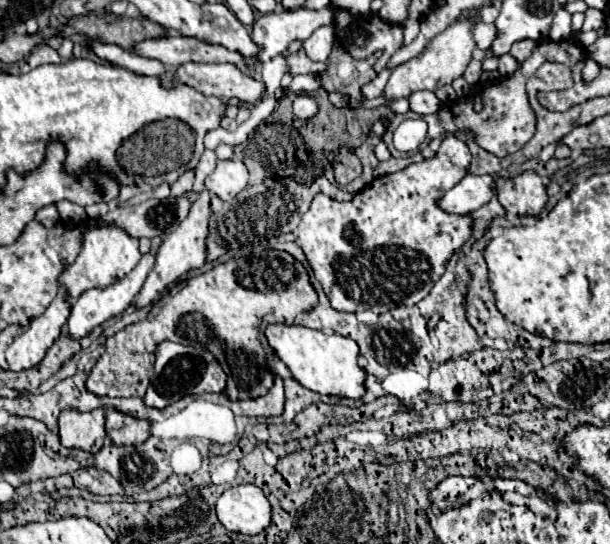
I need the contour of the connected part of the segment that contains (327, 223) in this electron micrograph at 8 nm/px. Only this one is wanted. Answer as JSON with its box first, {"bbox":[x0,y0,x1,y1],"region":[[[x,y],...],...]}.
{"bbox":[298,136,472,314],"region":[[[448,136],[434,158],[408,168],[374,178],[364,186],[350,202],[336,202],[324,194],[318,194],[310,210],[302,216],[298,226],[298,244],[304,250],[314,276],[324,286],[332,308],[346,312],[374,310],[376,314],[388,312],[400,304],[412,306],[426,298],[438,278],[444,274],[446,264],[454,252],[458,252],[472,234],[472,216],[470,214],[450,214],[444,212],[438,202],[446,190],[454,188],[466,174],[472,154],[468,146],[456,138]]]}

